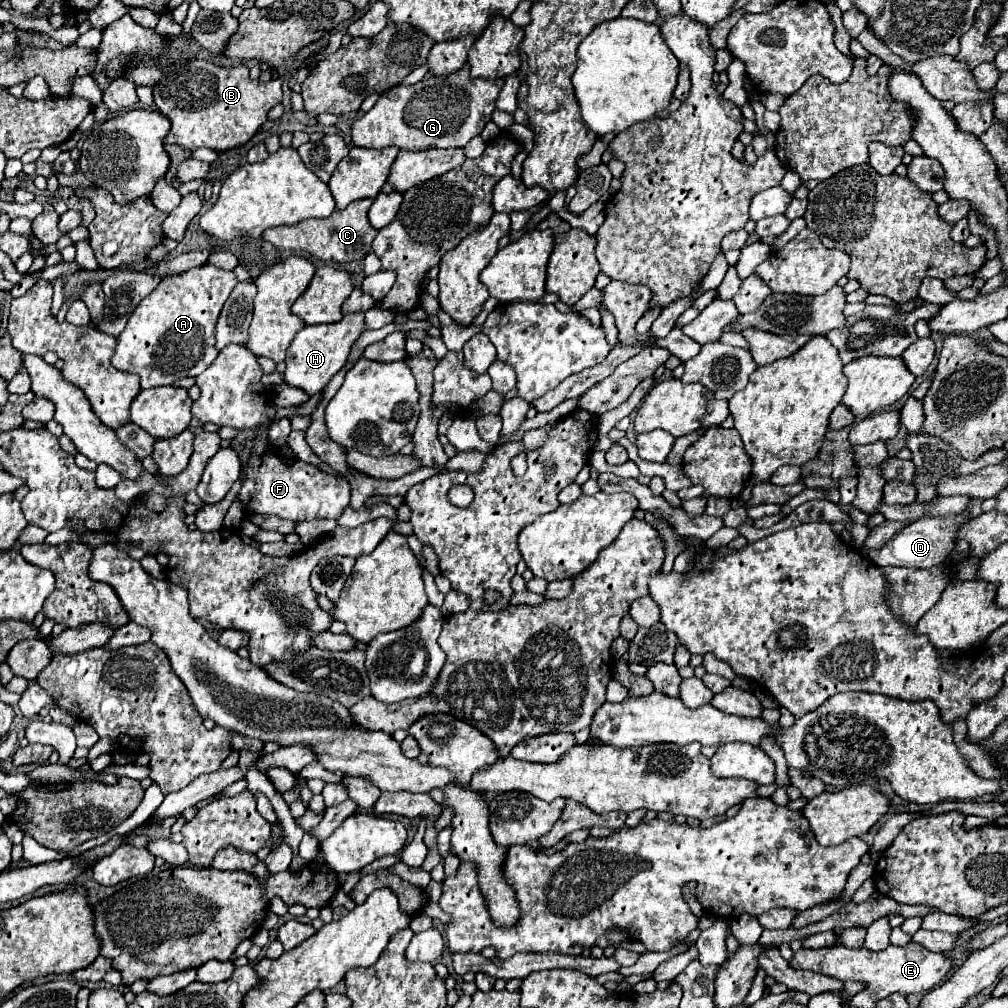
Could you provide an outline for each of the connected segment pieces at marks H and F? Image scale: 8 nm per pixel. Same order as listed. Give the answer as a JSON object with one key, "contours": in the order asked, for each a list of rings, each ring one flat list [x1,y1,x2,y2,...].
{"contours":[[[364,314,344,316,340,322,334,324,318,324,318,326,304,326,292,340,288,354,286,354,286,372,284,382,296,388,302,388,310,396,324,390,324,386,330,382,330,378,344,366,350,346,356,342,356,338,364,332]],[[228,344,220,350,218,358,196,378,200,398,192,404,192,416,200,422,214,422,218,426,230,426,238,430,230,448,236,450,242,460,242,488,236,496,244,514,276,516,282,520,304,522,334,518,338,520,344,508,350,504,350,484,346,478,338,478,316,470,306,462,286,460,278,448,270,444,270,410,276,408,274,394,262,384,262,368,258,358,244,344]]]}

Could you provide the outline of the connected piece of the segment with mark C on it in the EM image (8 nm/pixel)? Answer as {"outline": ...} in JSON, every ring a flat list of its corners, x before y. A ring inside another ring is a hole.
{"outline":[[372,198,356,200,346,210,334,210,332,216,322,220,304,220,296,226,282,226,264,232,264,240,274,244,278,250,292,250,292,252,308,252,310,256,334,264,344,266,354,260,362,260,366,254,372,252,372,242,376,238,376,228,368,222,368,210,372,206]]}

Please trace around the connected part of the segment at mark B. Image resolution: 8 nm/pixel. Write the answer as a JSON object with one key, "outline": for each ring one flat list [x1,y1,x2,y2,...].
{"outline":[[188,60,178,64,170,76,154,84,156,110,170,118,172,128,164,142,178,144,190,152,198,148,210,148,226,152,244,146,266,122,268,112,282,100,282,80,258,82,248,78,248,68,234,66,222,68,206,60]]}

